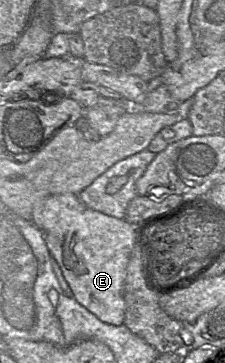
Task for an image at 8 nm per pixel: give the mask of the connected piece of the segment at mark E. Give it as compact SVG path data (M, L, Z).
M72 193L52 195L37 203L31 221L42 231L50 255L57 261L75 300L104 323L119 326L125 319L124 282L134 245L138 242L137 227L86 206Z

